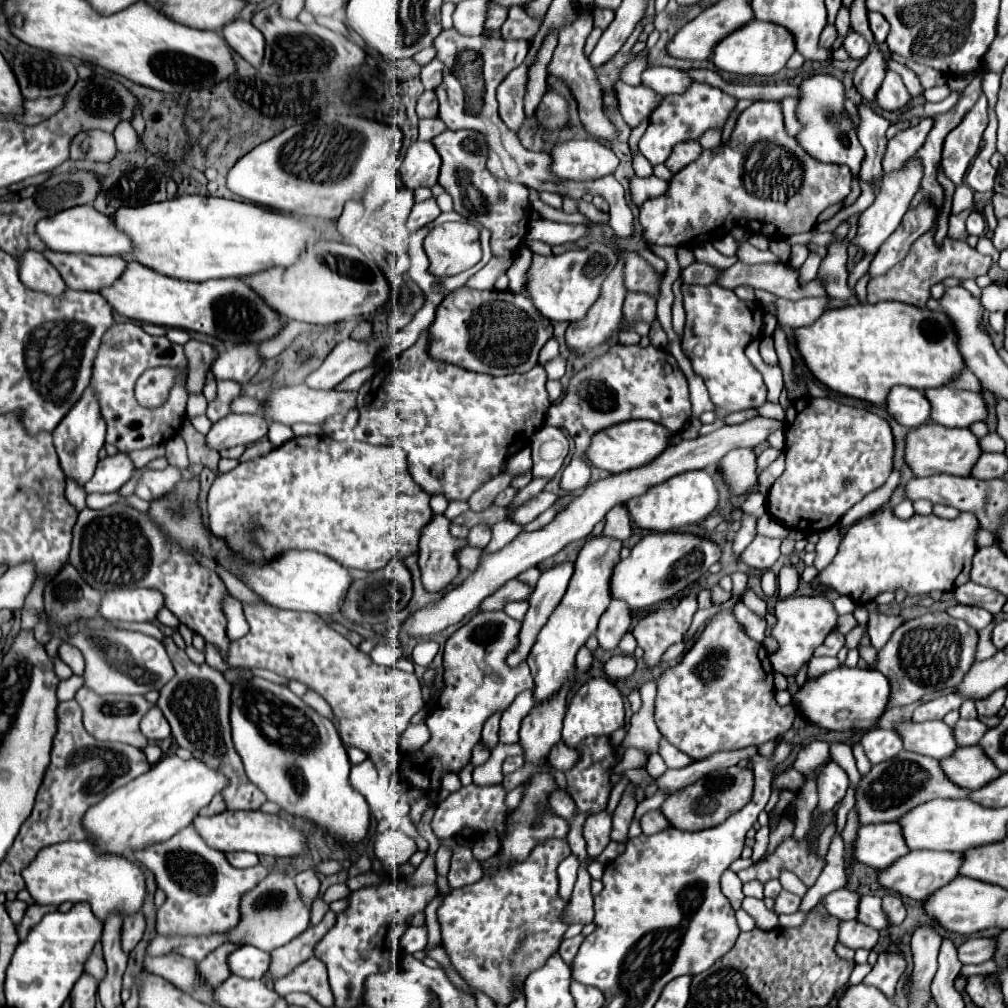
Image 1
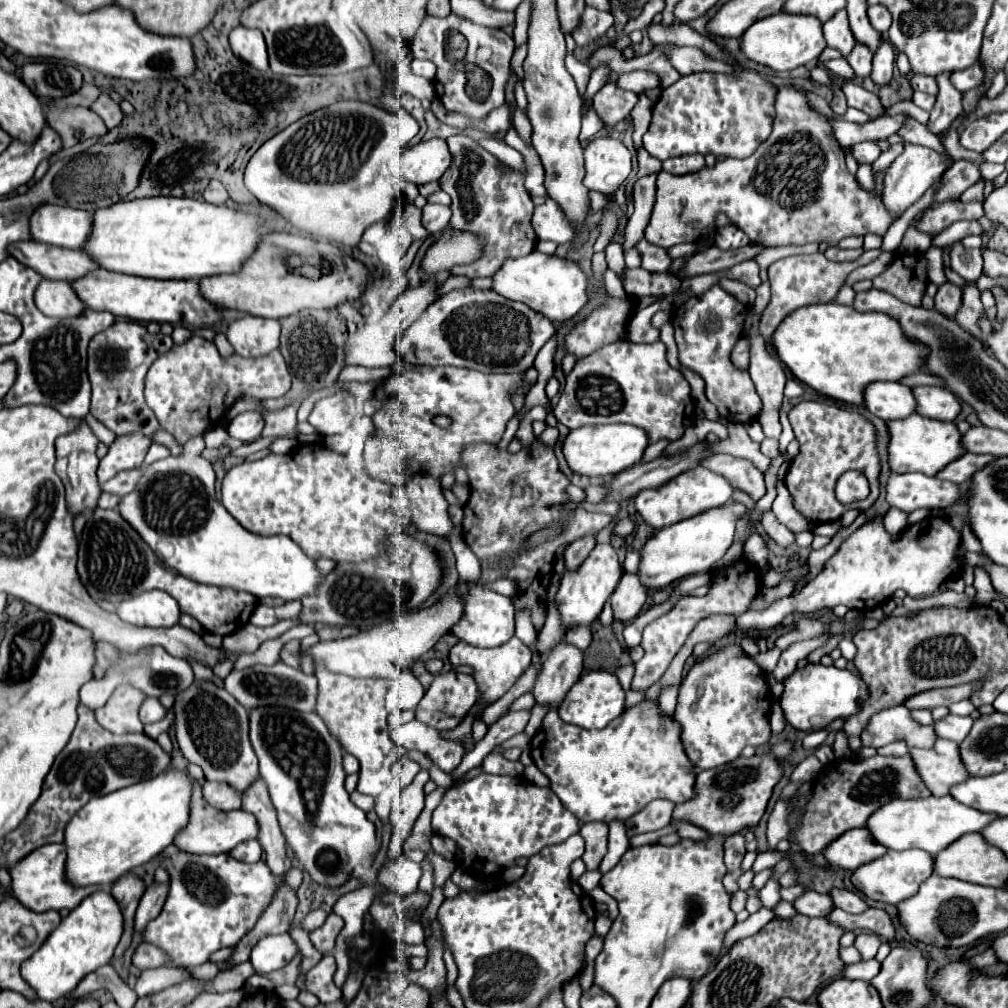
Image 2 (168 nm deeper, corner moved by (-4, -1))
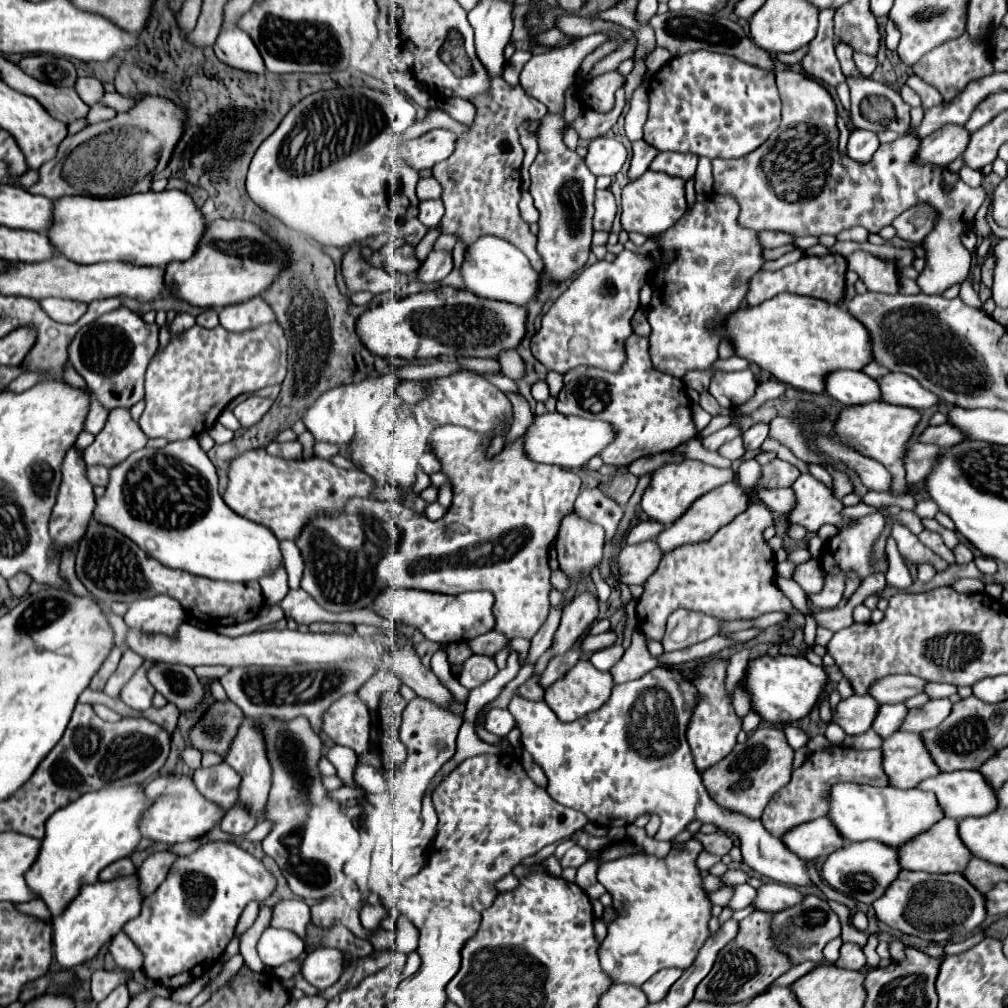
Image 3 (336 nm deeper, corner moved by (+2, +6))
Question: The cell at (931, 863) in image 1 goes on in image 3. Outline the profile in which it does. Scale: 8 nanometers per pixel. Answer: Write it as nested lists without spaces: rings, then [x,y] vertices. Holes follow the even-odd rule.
[[[877,840],[847,844],[841,850],[833,852],[823,864],[823,880],[831,888],[863,904],[873,904],[873,900],[881,898],[885,894],[885,888],[889,888],[889,884],[897,880],[899,872],[901,864],[897,860],[897,848],[889,848],[889,844],[877,844]]]

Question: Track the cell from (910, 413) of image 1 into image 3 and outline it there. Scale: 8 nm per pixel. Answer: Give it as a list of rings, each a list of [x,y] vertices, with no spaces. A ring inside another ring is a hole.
[[[853,370],[831,372],[825,384],[827,384],[827,394],[847,406],[883,400],[877,380],[867,376],[865,372],[853,372]]]

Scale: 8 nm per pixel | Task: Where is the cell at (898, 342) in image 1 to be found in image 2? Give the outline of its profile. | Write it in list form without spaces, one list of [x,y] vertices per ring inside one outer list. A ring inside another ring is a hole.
[[[839,303],[807,305],[791,311],[769,337],[779,361],[793,377],[821,395],[851,405],[863,403],[863,387],[873,381],[899,381],[919,371],[927,355],[927,347],[907,339],[889,315],[859,313]]]

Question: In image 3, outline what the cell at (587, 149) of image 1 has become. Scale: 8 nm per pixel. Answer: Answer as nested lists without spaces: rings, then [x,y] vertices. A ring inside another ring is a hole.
[[[595,138],[591,140],[585,156],[585,164],[595,176],[615,176],[627,158],[625,146],[615,138]]]

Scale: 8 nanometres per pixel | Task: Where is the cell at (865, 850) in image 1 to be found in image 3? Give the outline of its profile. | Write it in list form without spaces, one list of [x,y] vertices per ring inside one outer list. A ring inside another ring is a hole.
[[[819,818],[793,828],[783,842],[803,860],[825,858],[829,852],[835,852],[847,844],[847,840],[841,840],[841,832],[833,828],[829,818]]]

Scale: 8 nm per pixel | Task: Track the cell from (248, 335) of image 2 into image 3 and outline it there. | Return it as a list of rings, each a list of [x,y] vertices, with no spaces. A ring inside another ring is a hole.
[[[251,298],[247,302],[219,310],[219,324],[229,332],[247,332],[273,320],[275,314],[263,298]]]

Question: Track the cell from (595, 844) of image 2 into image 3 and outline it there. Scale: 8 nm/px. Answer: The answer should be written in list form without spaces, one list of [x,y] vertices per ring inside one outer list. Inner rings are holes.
[[[573,846],[573,848],[567,850],[567,854],[563,856],[561,866],[563,866],[563,868],[567,868],[567,866],[579,868],[579,866],[583,866],[587,860],[589,860],[589,852],[587,852],[585,848],[581,848],[581,846]]]

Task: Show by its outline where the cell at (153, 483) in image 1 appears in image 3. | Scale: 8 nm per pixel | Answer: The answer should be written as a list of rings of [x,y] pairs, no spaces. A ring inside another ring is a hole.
[[[89,466],[87,476],[89,476],[89,480],[93,480],[95,486],[107,486],[109,484],[109,468],[105,468],[105,466]]]

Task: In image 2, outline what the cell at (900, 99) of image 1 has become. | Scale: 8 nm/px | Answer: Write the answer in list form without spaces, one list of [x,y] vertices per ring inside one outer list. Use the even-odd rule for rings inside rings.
[[[881,35],[881,43],[873,55],[873,81],[879,85],[889,83],[889,79],[893,77],[893,63],[895,63],[895,55],[893,55],[893,47],[887,41],[885,35]]]

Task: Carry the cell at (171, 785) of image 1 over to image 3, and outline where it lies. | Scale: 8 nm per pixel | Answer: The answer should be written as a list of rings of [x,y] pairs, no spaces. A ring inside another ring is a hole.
[[[139,784],[127,788],[101,788],[83,794],[47,820],[39,858],[25,874],[25,880],[49,906],[53,916],[59,916],[67,908],[83,884],[95,884],[103,868],[137,850],[143,840],[139,824],[151,804],[153,800],[145,796],[145,788]]]

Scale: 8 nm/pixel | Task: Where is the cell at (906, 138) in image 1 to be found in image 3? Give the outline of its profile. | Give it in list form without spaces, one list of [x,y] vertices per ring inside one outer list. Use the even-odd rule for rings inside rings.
[[[967,34],[937,46],[935,50],[931,50],[929,54],[925,54],[915,66],[913,72],[923,78],[927,84],[931,84],[933,88],[939,90],[939,94],[943,96],[943,100],[953,100],[971,80],[989,76],[993,72],[993,64],[991,64],[991,52],[987,46],[979,46],[973,44],[969,40]]]

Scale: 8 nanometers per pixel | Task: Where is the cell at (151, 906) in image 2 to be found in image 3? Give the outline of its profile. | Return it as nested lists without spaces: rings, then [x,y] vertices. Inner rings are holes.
[[[155,852],[141,864],[137,874],[139,874],[139,890],[141,890],[143,898],[153,894],[157,890],[157,886],[161,886],[161,882],[167,876],[167,870],[175,862],[175,858],[177,856],[171,852]]]

